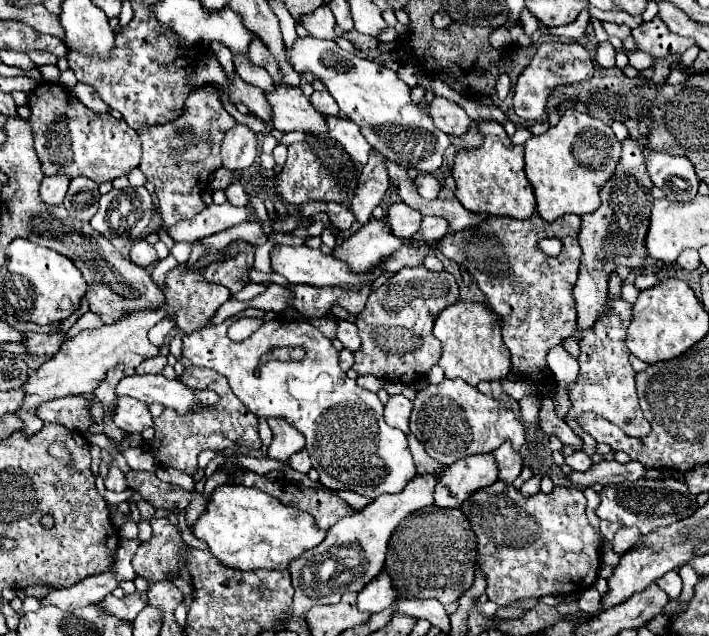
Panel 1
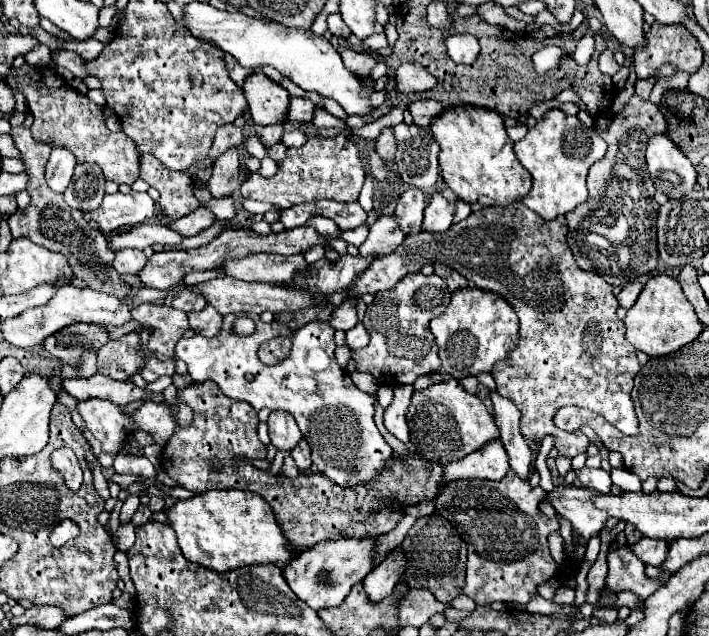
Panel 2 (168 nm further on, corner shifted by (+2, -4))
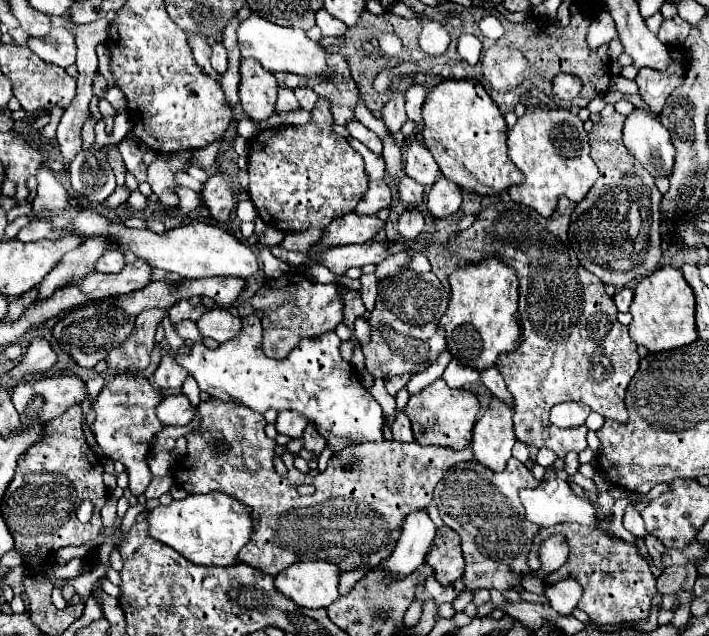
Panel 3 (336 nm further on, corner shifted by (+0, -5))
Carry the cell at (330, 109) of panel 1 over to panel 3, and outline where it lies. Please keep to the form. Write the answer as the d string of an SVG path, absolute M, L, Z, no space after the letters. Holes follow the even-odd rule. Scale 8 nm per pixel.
M280 87L280 89L278 89L276 111L296 111L296 109L300 109L300 107L298 107L298 101L296 101L292 89L288 89L288 87Z

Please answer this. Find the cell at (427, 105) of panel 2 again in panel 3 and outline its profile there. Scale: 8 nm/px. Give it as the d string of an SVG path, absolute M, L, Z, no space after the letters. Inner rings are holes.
M410 85L406 89L406 113L408 119L412 119L418 127L422 127L422 105L426 99L426 87L422 85Z

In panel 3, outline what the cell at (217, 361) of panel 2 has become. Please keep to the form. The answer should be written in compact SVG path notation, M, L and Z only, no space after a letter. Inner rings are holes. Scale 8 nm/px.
M250 315L242 321L242 333L226 343L222 343L218 349L208 349L202 343L194 343L192 355L182 357L178 355L176 361L182 365L198 383L200 391L206 391L208 395L220 399L220 401L236 401L252 411L266 413L268 409L292 409L302 415L306 415L320 431L320 435L326 439L326 445L332 447L334 455L340 453L346 445L366 443L366 441L382 441L382 425L384 415L376 399L370 395L370 391L360 383L354 369L342 359L340 351L340 339L334 331L324 333L316 339L304 339L298 349L294 349L286 359L268 359L262 351L262 325L256 315Z

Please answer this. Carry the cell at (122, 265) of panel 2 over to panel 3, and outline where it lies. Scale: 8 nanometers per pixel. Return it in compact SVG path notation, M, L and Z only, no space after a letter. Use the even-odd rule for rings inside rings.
M106 251L98 261L96 261L96 271L98 273L118 273L124 269L124 255L118 251Z

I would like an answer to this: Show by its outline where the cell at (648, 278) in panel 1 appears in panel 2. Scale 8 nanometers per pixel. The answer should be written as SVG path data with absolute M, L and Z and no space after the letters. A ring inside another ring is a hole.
M634 280L634 282L628 282L624 288L622 288L622 292L618 294L618 302L620 302L620 306L624 306L624 308L630 308L634 302L636 302L636 298L638 298L638 294L642 292L642 282L638 282L638 280Z

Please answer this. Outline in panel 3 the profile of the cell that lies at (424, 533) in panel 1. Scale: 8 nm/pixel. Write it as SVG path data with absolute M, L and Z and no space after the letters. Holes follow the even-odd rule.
M440 527L436 533L436 541L432 545L432 551L426 557L426 563L430 567L434 567L436 579L442 585L450 585L456 579L460 579L466 565L464 565L458 533L450 531L448 527Z

